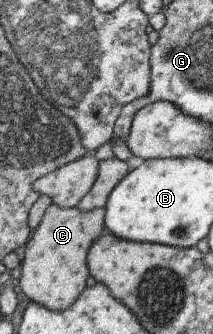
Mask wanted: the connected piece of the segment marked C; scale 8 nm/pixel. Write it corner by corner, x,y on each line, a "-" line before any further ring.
52,203
47,208
40,226
35,232
32,232
26,248
21,280
23,294
29,298
29,302
47,306
52,312
64,312
73,307
87,287
87,278
91,276
87,262
88,253
105,231
104,208
95,208
93,211
84,212
78,207
63,209

